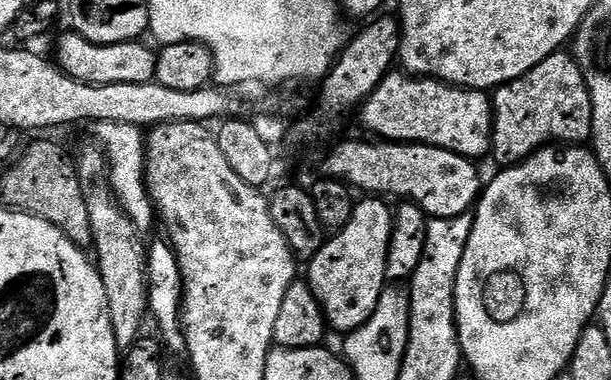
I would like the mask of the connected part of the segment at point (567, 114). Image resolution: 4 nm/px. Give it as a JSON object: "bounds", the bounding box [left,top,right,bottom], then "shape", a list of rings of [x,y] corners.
{"bounds":[491,50,593,168],"shape":[[[566,50],[545,57],[520,79],[494,88],[491,99],[491,150],[500,168],[513,167],[548,145],[583,145],[593,129],[593,105],[580,60]]]}

